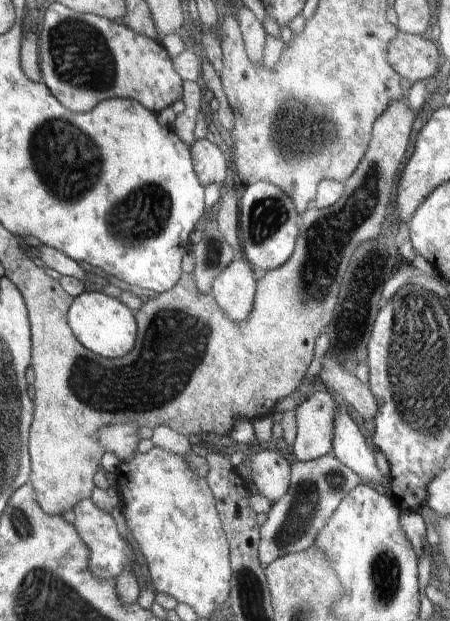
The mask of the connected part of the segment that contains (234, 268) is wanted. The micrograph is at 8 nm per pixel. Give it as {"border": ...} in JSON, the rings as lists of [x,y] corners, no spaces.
{"border":[[[236,258],[214,278],[211,295],[234,324],[246,322],[254,310],[258,282],[244,258]]]}

